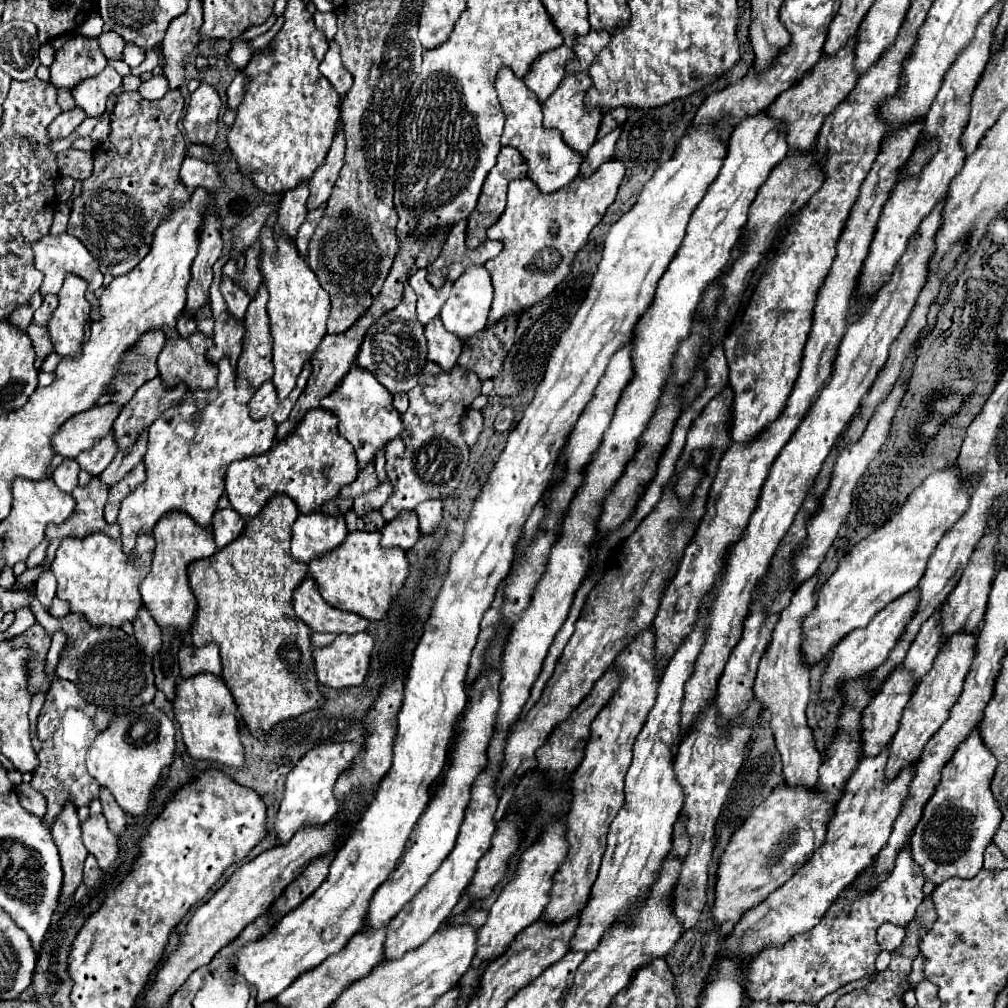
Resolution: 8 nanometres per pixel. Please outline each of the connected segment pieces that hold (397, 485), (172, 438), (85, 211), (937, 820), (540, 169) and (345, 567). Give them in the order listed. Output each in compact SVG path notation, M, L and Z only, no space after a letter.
M428 361L418 385L408 391L410 407L402 413L404 431L388 441L386 453L386 473L392 481L394 493L388 503L380 509L384 521L392 521L402 509L414 509L418 503L428 499L444 499L456 487L458 479L468 465L468 445L462 439L460 417L480 395L482 381L472 371L464 371L460 365L452 371L442 371L440 365Z
M228 357L218 361L218 369L218 383L212 391L188 391L184 395L186 399L190 395L196 397L198 413L188 421L182 421L178 407L170 407L150 427L148 451L144 457L146 481L122 501L118 515L126 555L132 553L138 531L152 531L156 521L170 511L186 511L198 525L208 527L218 499L224 493L224 475L228 465L244 457L262 455L274 445L276 423L268 417L254 421L248 415L248 401L256 389L250 383L236 383L238 371L230 365Z
M170 89L170 91L168 91L162 99L158 99L158 101L142 99L138 91L132 91L132 93L124 91L124 93L118 97L118 101L116 101L116 107L114 107L114 111L112 111L110 135L108 135L108 139L106 139L104 143L100 143L100 145L96 147L96 151L94 151L94 171L92 171L92 175L82 183L82 193L72 201L72 213L70 213L70 221L68 221L68 233L74 235L74 237L78 237L78 239L86 245L86 249L94 255L94 259L100 261L100 267L102 267L104 273L112 273L114 277L118 277L118 275L124 275L126 271L132 271L132 269L148 255L150 245L152 245L154 231L156 231L156 227L168 217L168 211L172 211L172 203L184 203L184 201L190 199L188 189L184 187L184 183L182 183L180 177L178 177L180 165L182 165L182 161L184 161L184 157L186 157L186 139L184 139L184 135L182 135L182 131L180 131L180 127L178 127L178 121L180 121L180 117L182 117L182 107L184 107L184 97L182 97L182 93L180 93L178 89Z
M974 729L968 739L960 743L952 761L944 767L942 779L910 837L912 859L922 867L926 881L940 885L950 877L972 879L982 869L984 849L992 843L1002 821L1000 807L990 791L996 765L996 757L982 743L980 731Z
M502 67L496 75L496 91L500 99L500 107L506 115L506 125L502 133L502 145L516 147L528 163L528 177L540 187L542 193L554 193L560 187L568 185L580 169L580 155L572 151L572 147L564 147L564 139L560 139L560 131L546 131L542 125L542 107L536 95L528 91L524 79L514 75L510 67Z
M352 531L346 535L344 543L332 551L332 555L324 555L324 559L316 559L316 563L308 563L308 573L314 577L320 595L332 607L376 621L386 615L392 597L398 595L404 579L408 577L408 561L404 549L382 547L378 531Z

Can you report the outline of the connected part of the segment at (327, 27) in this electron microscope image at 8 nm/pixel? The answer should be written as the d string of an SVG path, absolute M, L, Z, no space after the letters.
M316 13L314 15L314 21L316 21L316 27L324 31L326 39L332 41L334 35L336 35L336 13Z

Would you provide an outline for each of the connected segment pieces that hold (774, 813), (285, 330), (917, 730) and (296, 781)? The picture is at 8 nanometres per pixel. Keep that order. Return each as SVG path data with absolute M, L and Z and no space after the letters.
M864 677L850 681L844 691L846 703L838 717L840 733L826 751L818 787L776 787L770 797L752 811L744 825L732 833L716 871L716 899L712 907L716 929L728 921L738 923L748 909L760 905L772 891L782 887L824 843L826 825L834 817L834 807L842 797L844 785L860 761L860 715L872 699L872 695L866 693Z
M270 227L260 231L260 273L268 289L268 317L270 317L270 335L272 335L272 363L274 363L274 385L278 399L286 399L296 387L296 379L304 363L312 357L316 347L326 335L326 321L330 315L330 297L320 287L316 275L308 267L306 259L300 257L296 245L288 235L274 233Z
M968 633L952 635L948 639L948 643L942 647L942 651L938 653L930 673L918 683L908 705L904 707L904 715L900 719L898 733L894 735L894 739L890 743L890 757L888 757L888 765L886 765L888 781L892 781L898 775L898 771L902 771L908 765L914 765L920 759L924 745L932 739L932 735L948 719L948 711L956 703L956 699L962 691L964 675L968 673L970 663L974 659L974 647L976 647L976 635L968 635Z
M326 743L310 749L288 773L284 783L284 797L280 801L278 817L274 823L274 831L278 835L278 843L288 843L296 831L304 827L322 827L336 815L336 797L332 793L336 779L350 767L352 759L362 751L362 745L356 743Z

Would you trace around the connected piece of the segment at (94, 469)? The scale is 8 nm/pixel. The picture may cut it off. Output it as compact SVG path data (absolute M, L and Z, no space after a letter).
M110 431L106 435L106 439L100 439L100 443L96 443L96 447L90 447L88 451L82 451L76 457L76 461L90 475L100 475L110 465L116 451L118 451L118 447L116 447L116 441L112 439L112 431Z

